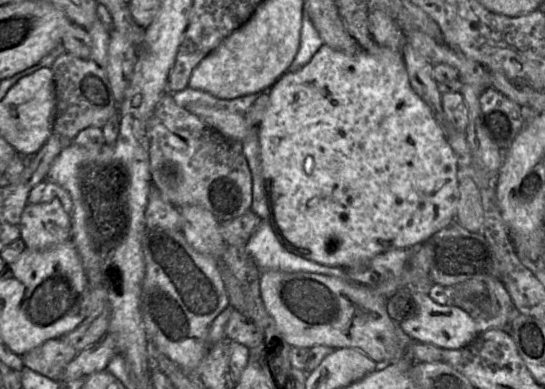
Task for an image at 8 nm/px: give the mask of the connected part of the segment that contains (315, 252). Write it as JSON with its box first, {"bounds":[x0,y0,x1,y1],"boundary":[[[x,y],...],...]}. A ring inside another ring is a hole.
{"bounds":[255,44,461,269],"boundary":[[[323,44],[323,46],[315,53],[312,59],[305,66],[294,72],[286,72],[280,79],[278,79],[268,90],[268,94],[269,94],[269,103],[267,109],[265,111],[262,121],[258,126],[255,127],[255,130],[260,145],[260,161],[262,168],[262,177],[264,181],[264,189],[265,189],[265,195],[268,206],[267,220],[269,221],[272,229],[274,230],[281,244],[288,251],[304,259],[311,260],[313,262],[319,263],[324,266],[342,267],[346,269],[355,265],[359,265],[360,263],[368,259],[371,259],[378,254],[390,250],[412,248],[426,241],[436,232],[438,232],[442,228],[448,226],[450,223],[455,221],[457,206],[460,196],[459,178],[461,175],[460,169],[458,167],[457,157],[454,150],[446,140],[437,121],[434,119],[429,107],[412,89],[408,80],[405,63],[403,61],[401,52],[398,52],[391,48],[382,47],[378,52],[366,52],[360,49],[357,53],[347,54],[344,52],[334,50],[329,46]]]}

